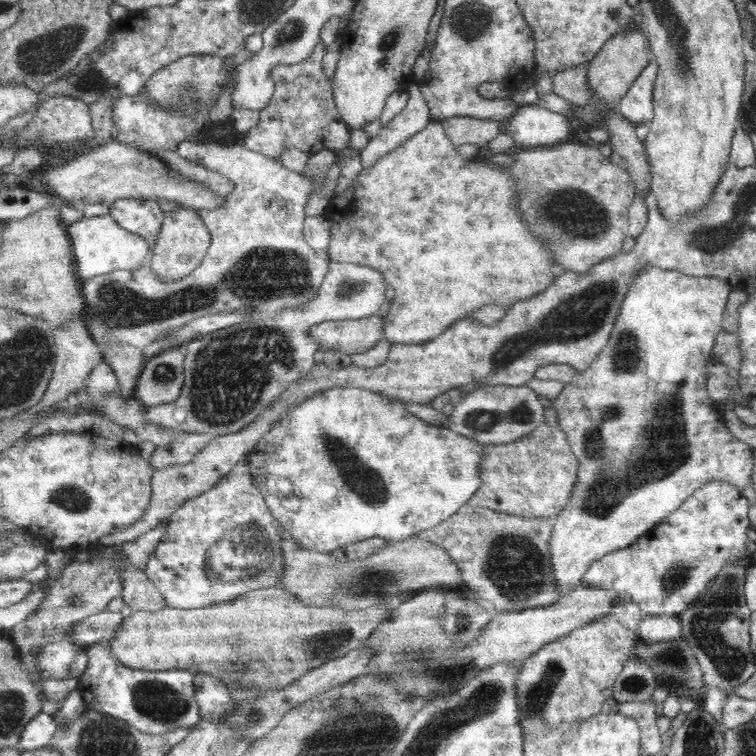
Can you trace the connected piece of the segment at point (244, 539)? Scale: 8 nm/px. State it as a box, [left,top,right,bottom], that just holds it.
[144,458,285,610]

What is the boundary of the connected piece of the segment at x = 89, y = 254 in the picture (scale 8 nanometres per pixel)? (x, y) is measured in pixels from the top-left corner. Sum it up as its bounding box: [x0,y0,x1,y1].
[66,213,152,281]

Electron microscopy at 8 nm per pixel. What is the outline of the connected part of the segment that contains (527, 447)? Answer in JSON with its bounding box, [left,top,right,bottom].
[468,424,579,520]

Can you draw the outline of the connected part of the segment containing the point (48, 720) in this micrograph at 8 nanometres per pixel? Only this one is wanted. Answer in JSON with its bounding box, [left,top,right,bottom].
[18,712,57,751]

